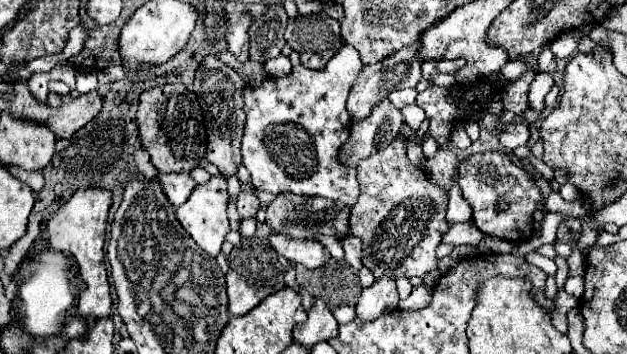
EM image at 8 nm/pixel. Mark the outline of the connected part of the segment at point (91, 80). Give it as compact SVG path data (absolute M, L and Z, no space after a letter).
M93 70L77 71L76 90L79 93L87 93L98 89L98 80Z

